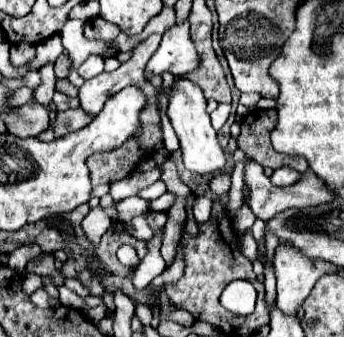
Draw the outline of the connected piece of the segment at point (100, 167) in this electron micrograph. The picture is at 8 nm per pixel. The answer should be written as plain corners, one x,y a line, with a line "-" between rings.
148,103
144,108
144,114
140,114
140,120
144,122
144,132
140,138
130,138
124,146
112,152
96,152
88,156
86,166
90,170
92,186
122,180
124,176
132,174
138,160
154,154
154,150
160,148
162,130
158,104

